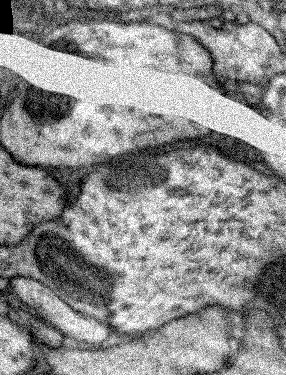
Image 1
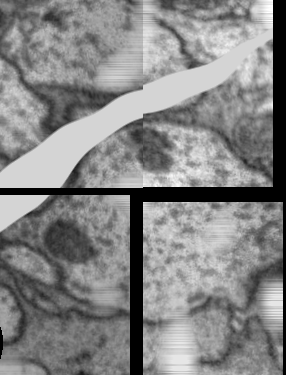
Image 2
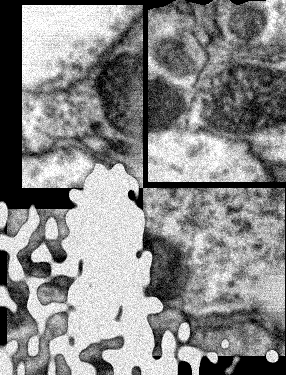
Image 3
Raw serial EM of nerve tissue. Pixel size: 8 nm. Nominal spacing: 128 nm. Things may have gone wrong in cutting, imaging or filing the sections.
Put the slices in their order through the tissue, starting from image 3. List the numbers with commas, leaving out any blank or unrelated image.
3, 1, 2

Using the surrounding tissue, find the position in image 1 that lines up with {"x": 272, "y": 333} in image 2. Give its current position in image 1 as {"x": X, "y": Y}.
{"x": 255, "y": 327}

